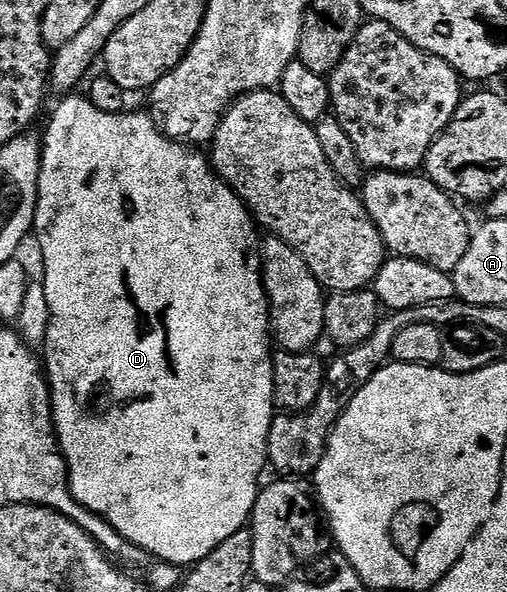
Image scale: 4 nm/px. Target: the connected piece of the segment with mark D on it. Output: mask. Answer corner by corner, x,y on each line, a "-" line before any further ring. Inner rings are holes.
68,94
68,95
65,95
65,96
64,96
64,97
63,97
63,99
61,99
61,100
64,100
64,101
62,101
62,102
61,102
61,104
60,104
60,105
58,105
58,106
57,106
57,108
56,108
56,113
54,113
54,114
53,114
53,116
52,116
52,121
50,121
50,122
49,122
49,124
48,124
48,133
46,133
46,134
45,134
45,133
43,133
43,136
42,136
42,155
41,155
41,157
40,157
40,181
39,181
39,182
38,182
38,202
37,202
37,203
36,203
36,222
35,222
35,225
34,225
34,240
35,240
35,236
36,236
36,240
37,240
37,242
38,242
38,243
40,243
40,256
41,256
41,258
42,258
42,259
44,259
44,277
42,277
42,283
43,283
43,286
44,286
44,293
45,293
45,294
46,294
46,306
50,306
50,330
49,330
49,331
48,331
48,333
47,333
47,334
46,334
46,338
45,338
45,339
44,339
44,347
43,347
43,349
42,349
42,363
43,363
43,365
44,365
44,371
45,371
45,373
46,373
46,375
47,375
47,377
48,377
48,388
49,388
49,390
51,390
51,392
52,392
52,425
53,425
53,426
54,426
54,427
55,427
55,428
56,428
56,442
57,442
57,444
59,444
59,446
60,446
60,452
61,452
61,454
63,454
63,455
64,455
64,460
65,460
65,461
66,461
66,463
67,463
67,464
68,464
68,491
69,491
69,492
71,492
71,494
72,494
72,496
73,496
73,498
75,498
75,499
76,499
76,501
78,501
78,503
79,503
79,504
81,504
81,505
82,505
82,506
83,506
83,508
85,508
85,509
86,509
86,510
90,510
90,511
91,511
91,512
92,512
92,513
93,513
93,514
94,514
94,515
95,515
95,516
101,516
101,517
102,517
102,518
103,518
103,520
105,520
105,522
106,522
106,523
107,523
107,524
109,524
109,526
110,526
110,527
111,527
111,528
112,528
112,529
113,529
113,530
115,530
115,532
116,532
116,533
117,533
117,534
119,534
119,536
120,536
120,537
121,537
121,538
123,538
123,539
124,539
124,540
128,540
128,541
129,541
129,542
131,542
131,543
132,543
132,544
133,544
133,545
134,545
134,546
138,546
138,547
139,547
139,548
141,548
141,549
142,549
142,550
146,550
146,551
147,551
147,552
148,552
148,555
149,555
149,557
152,557
152,558
155,558
155,559
156,559
156,560
157,560
157,561
160,561
160,562
163,562
163,563
165,563
165,564
175,564
175,565
177,565
177,566
191,566
191,565
194,565
194,564
197,564
197,562
199,562
199,561
200,561
200,560
205,560
205,559
206,559
206,557
208,557
208,555
209,555
209,554
210,554
210,553
212,553
212,551
214,551
214,549
216,549
216,548
217,548
217,547
218,547
218,546
222,546
222,542
226,542
226,538
230,538
230,534
238,534
238,530
242,530
242,529
243,529
243,528
245,528
245,527
246,527
246,525
247,525
247,524
248,524
248,523
249,523
249,521
251,521
251,519
252,519
252,511
253,511
253,510
254,510
254,506
255,506
255,505
256,505
256,499
257,499
257,498
258,498
258,494
259,494
259,493
260,493
260,489
261,489
261,487
262,487
262,479
261,479
261,480
260,480
260,475
262,475
262,474
263,474
263,472
264,472
264,468
265,468
265,472
266,472
266,469
267,469
267,468
268,468
268,467
269,467
269,462
268,462
268,439
269,439
269,438
270,438
270,426
271,426
271,425
272,425
272,417
273,417
273,415
274,415
274,378
273,378
273,377
272,377
272,362
273,362
273,359
274,359
274,344
273,344
273,341
272,341
272,340
271,340
271,339
270,339
270,321
269,321
269,319
268,319
268,299
267,299
267,298
266,298
266,294
265,294
265,293
264,293
264,283
263,283
263,282
262,282
262,274
261,274
261,273
260,273
260,249
259,249
259,247
258,247
258,239
257,239
257,240
256,240
256,232
257,232
257,233
258,233
258,225
257,225
257,223
256,223
256,221
255,221
255,220
253,220
253,218
252,218
252,214
251,214
251,212
249,212
249,211
248,211
248,206
247,206
247,205
246,205
246,204
243,204
243,202
241,202
241,200
240,200
240,199
239,199
239,198
238,198
238,194
237,194
237,193
236,193
236,192
235,192
235,191
234,191
234,190
233,190
233,189
232,189
232,188
231,188
231,186
230,186
230,185
228,185
228,184
225,184
225,183
224,183
224,181
223,181
223,180
221,180
221,179
220,179
220,177
219,177
219,176
217,176
217,175
216,175
216,173
215,173
215,172
213,172
213,170
212,170
212,166
211,166
211,163
210,163
210,160
209,160
209,157
208,157
208,156
207,156
207,155
205,155
205,153
204,153
204,156
203,156
203,154
202,154
202,153
200,153
200,152
203,152
203,151
200,151
200,150
197,150
197,149
196,149
196,148
195,148
195,147
192,147
192,146
189,146
189,145
186,145
186,144
177,144
177,143
176,143
176,141
174,141
174,140
172,140
172,139
170,139
170,138
169,138
169,137
168,137
168,136
165,136
165,135
164,135
164,133
163,133
163,132
161,132
161,131
160,131
160,129
159,129
159,127
158,127
158,125
157,125
157,123
156,123
156,121
155,121
155,120
153,120
153,119
152,119
152,117
151,117
151,115
148,115
148,114
145,114
145,113
144,113
144,116
143,116
143,114
142,114
142,113
140,113
140,112
135,112
135,110
129,110
129,111
126,111
126,112
119,112
119,113
118,113
118,114
106,114
106,113
105,113
105,112
103,112
103,111
102,111
102,110
98,110
98,109
97,109
97,108
95,108
95,107
94,107
94,105
92,105
92,103
91,103
91,102
90,102
90,101
88,101
88,99
86,99
86,98
85,98
85,97
84,97
84,96
83,96
83,95
80,95
80,96
76,96
76,95
80,95
80,94

